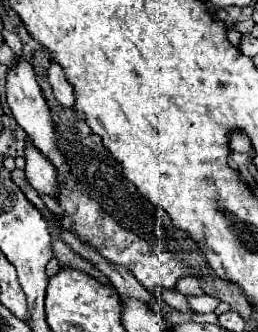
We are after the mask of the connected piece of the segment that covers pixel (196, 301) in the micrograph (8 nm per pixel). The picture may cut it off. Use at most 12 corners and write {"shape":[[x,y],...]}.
{"shape":[[186,295],[190,309],[210,313],[220,303],[210,295]]}

